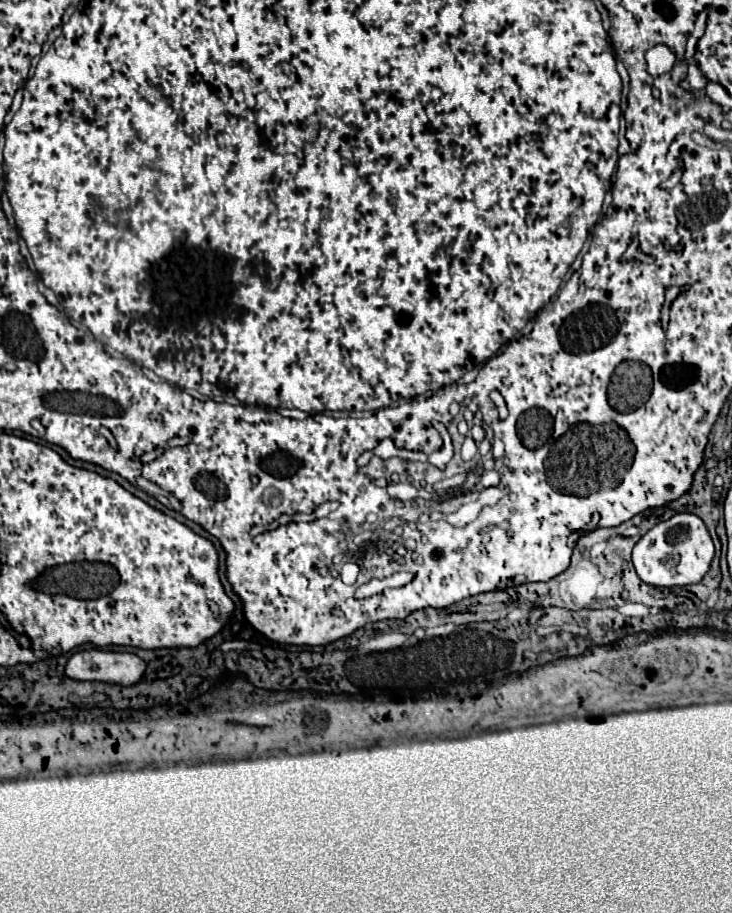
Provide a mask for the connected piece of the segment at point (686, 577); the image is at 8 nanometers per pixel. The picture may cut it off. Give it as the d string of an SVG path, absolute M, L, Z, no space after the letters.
M677 513L649 529L633 547L633 565L641 581L657 587L693 585L703 579L713 559L713 541L705 523L693 513Z

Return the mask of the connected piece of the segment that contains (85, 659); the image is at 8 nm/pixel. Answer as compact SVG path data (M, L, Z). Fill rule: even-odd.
M85 649L71 655L65 675L77 681L105 681L133 685L141 679L145 661L133 653L115 653L101 649Z

